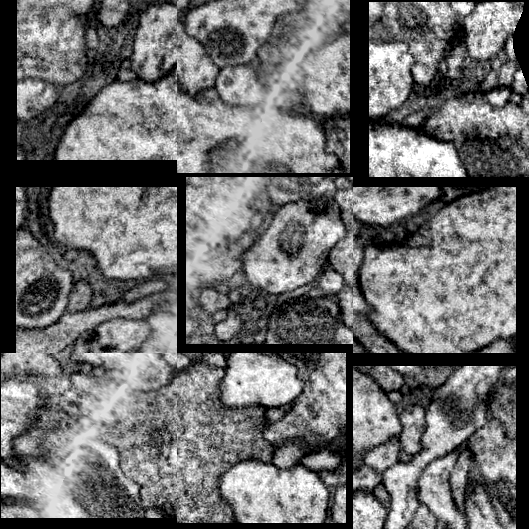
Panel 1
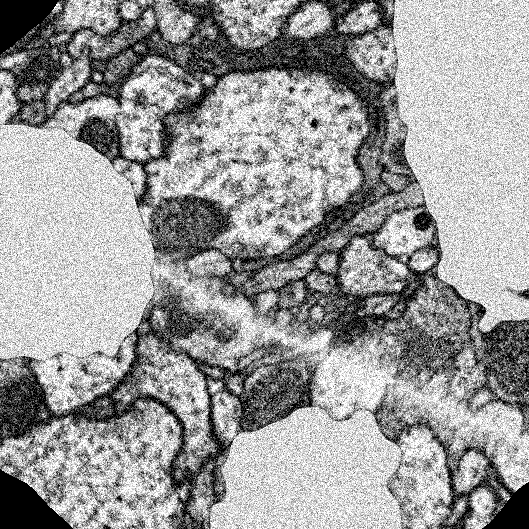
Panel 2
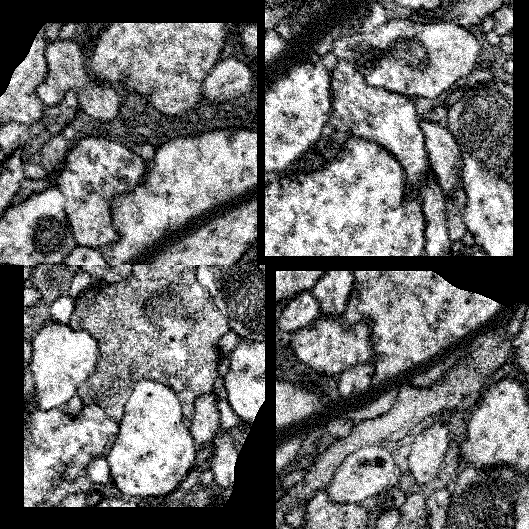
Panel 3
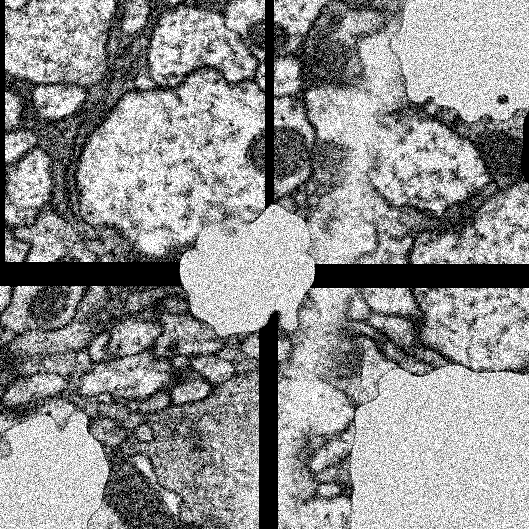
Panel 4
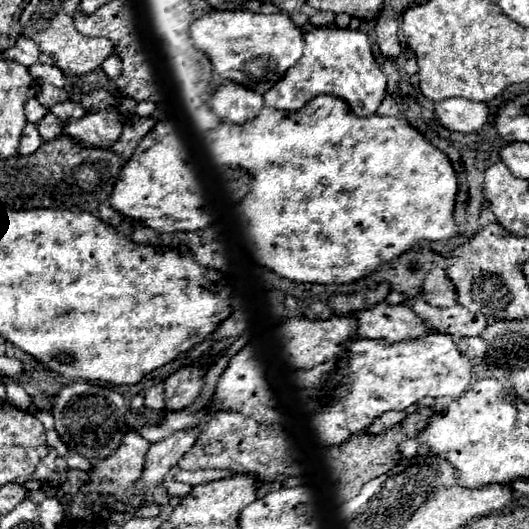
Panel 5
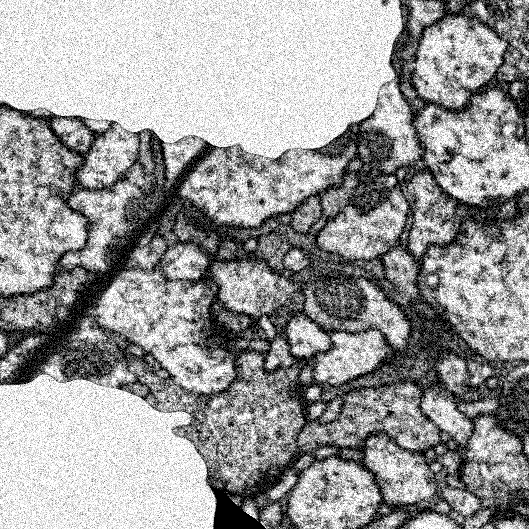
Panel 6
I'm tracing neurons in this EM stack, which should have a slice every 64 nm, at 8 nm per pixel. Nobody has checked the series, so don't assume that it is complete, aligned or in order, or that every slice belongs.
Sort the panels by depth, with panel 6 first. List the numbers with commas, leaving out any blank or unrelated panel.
6, 5, 4, 1, 3, 2

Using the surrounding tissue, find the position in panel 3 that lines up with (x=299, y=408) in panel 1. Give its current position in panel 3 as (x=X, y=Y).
(x=59, y=420)

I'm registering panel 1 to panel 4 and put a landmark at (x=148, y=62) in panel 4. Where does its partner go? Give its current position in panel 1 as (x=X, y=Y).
(x=129, y=57)

